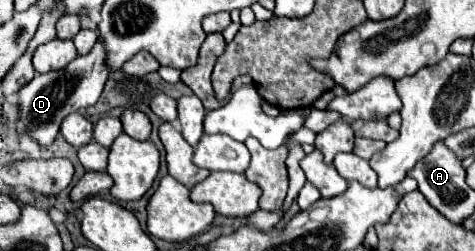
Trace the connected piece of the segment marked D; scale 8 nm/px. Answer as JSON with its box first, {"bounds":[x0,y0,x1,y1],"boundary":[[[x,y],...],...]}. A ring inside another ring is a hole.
{"bounds":[19,42,107,146],"boundary":[[[97,42],[93,50],[87,56],[75,58],[65,70],[57,70],[51,74],[37,74],[31,84],[27,84],[19,96],[21,96],[21,122],[29,136],[33,136],[41,146],[49,146],[67,114],[73,114],[81,108],[93,106],[107,82],[107,70],[103,70],[103,44]]]}

